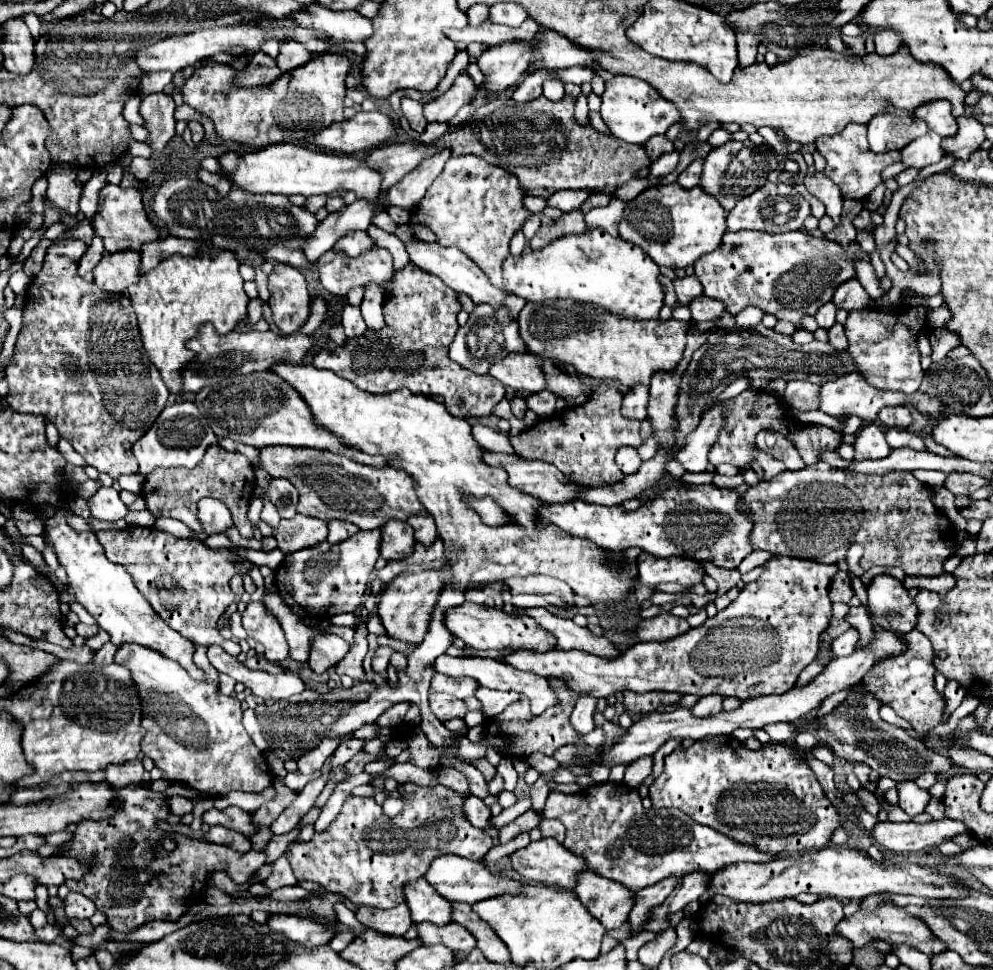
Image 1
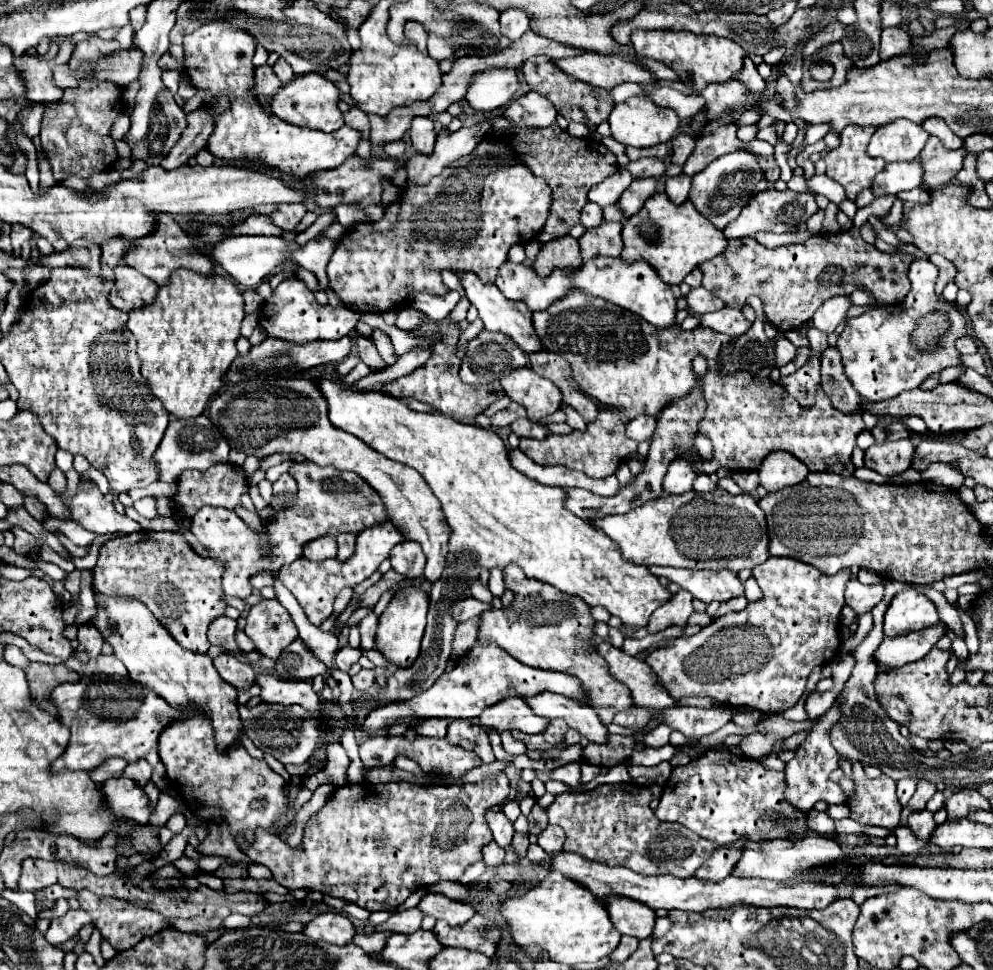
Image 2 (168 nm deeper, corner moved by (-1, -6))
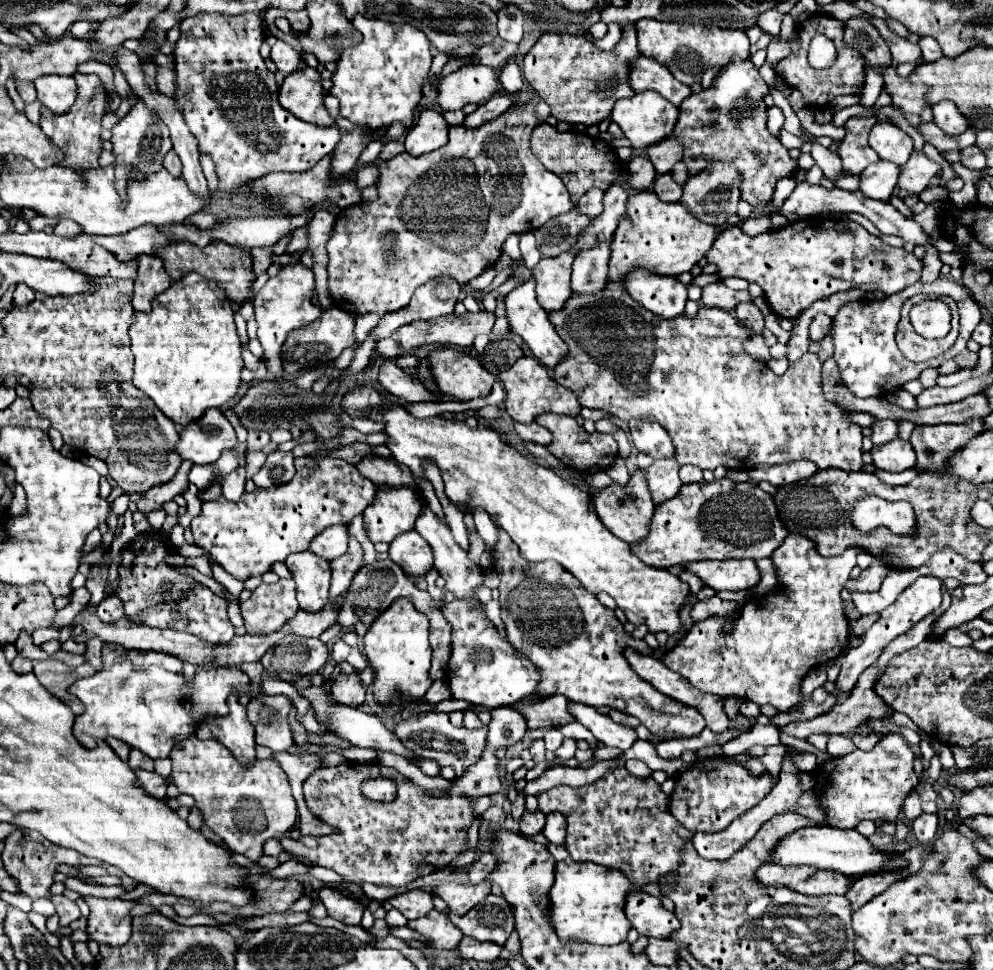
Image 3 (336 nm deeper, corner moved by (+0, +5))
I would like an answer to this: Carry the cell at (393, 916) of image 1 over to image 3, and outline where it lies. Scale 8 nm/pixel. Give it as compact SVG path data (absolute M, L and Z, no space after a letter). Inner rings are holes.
M410 890L404 894L398 894L394 898L390 898L390 904L404 914L408 920L412 918L420 918L426 916L432 908L432 894L426 890Z

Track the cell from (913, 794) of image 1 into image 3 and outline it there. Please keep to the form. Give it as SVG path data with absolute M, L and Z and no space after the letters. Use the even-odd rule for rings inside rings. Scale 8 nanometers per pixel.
M922 812L922 814L914 820L912 830L914 830L918 842L920 842L922 846L928 846L928 844L934 842L934 838L936 838L936 832L938 832L938 816L936 816L936 814L926 814L926 812Z

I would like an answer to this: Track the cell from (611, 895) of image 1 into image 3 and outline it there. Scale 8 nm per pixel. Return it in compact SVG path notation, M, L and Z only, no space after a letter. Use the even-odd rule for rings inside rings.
M646 892L628 894L624 912L632 928L636 928L642 936L652 936L662 940L668 938L680 926L676 916L668 912L656 896Z

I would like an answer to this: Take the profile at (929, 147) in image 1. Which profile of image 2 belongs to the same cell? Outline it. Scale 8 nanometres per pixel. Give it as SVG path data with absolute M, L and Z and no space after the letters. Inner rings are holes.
M919 159L915 161L903 161L903 163L889 163L885 165L885 169L881 173L875 175L873 181L873 195L881 197L881 195L897 195L901 191L909 191L921 185L921 163Z

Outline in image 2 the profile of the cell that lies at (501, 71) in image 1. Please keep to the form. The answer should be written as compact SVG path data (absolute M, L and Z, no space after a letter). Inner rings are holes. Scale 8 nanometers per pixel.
M487 69L471 77L463 101L473 111L489 113L509 105L519 87L521 83L517 69Z

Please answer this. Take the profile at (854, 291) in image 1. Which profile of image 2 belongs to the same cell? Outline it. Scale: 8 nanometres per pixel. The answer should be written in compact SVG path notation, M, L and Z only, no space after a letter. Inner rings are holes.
M833 297L829 301L825 301L825 305L821 305L817 309L817 313L813 315L813 327L817 327L819 331L825 331L827 335L835 331L835 327L841 323L841 319L847 315L847 309L851 307L849 297Z

